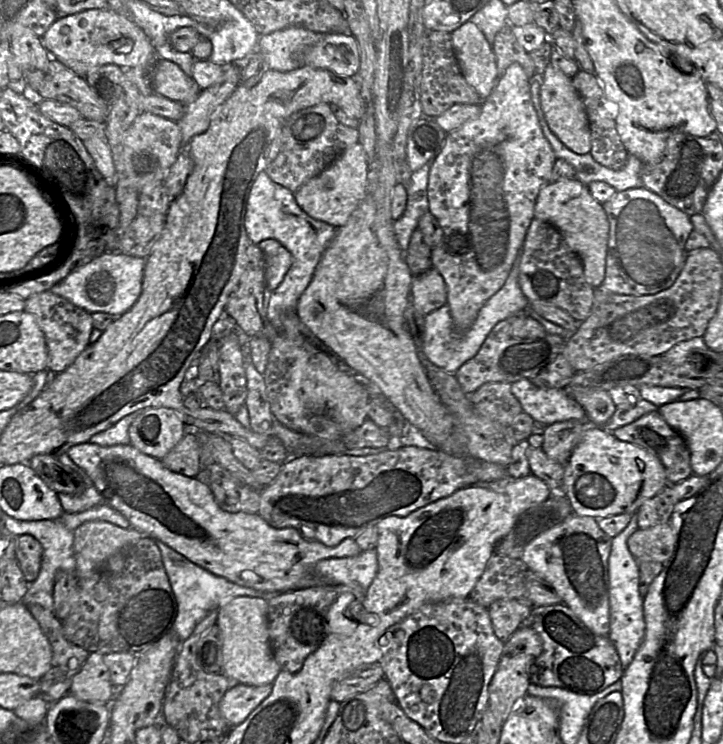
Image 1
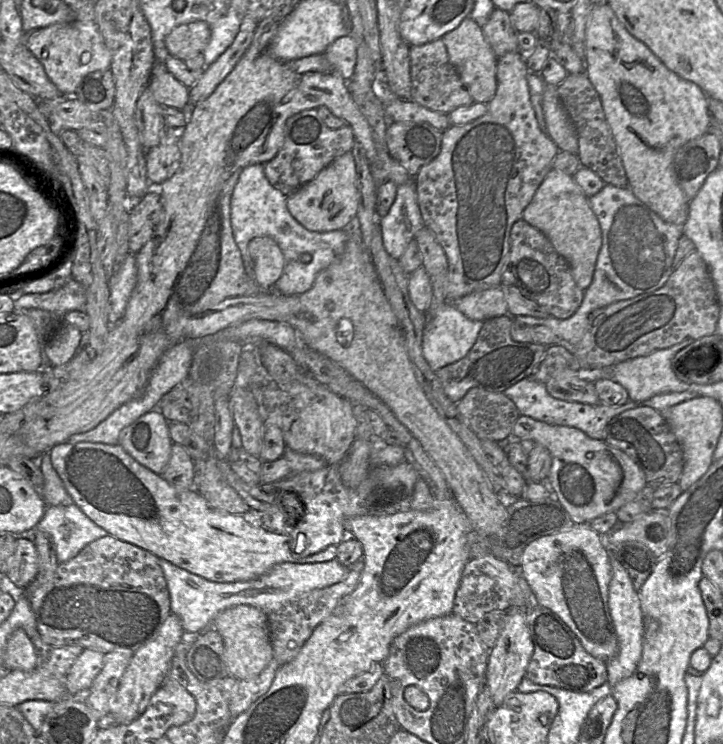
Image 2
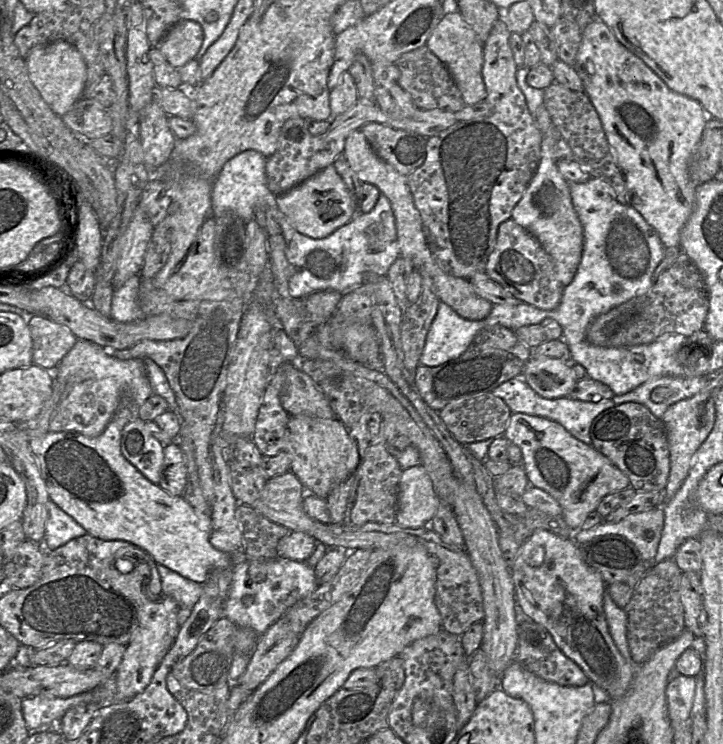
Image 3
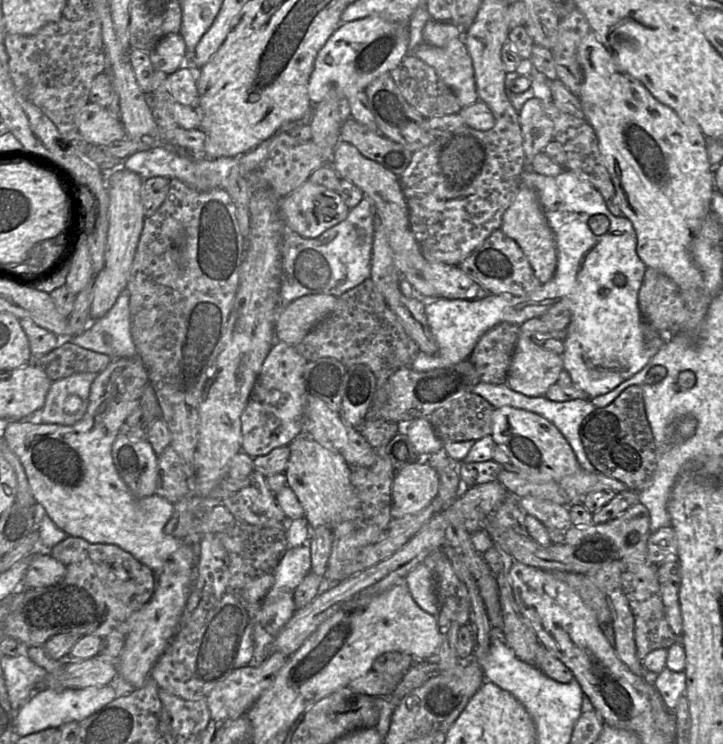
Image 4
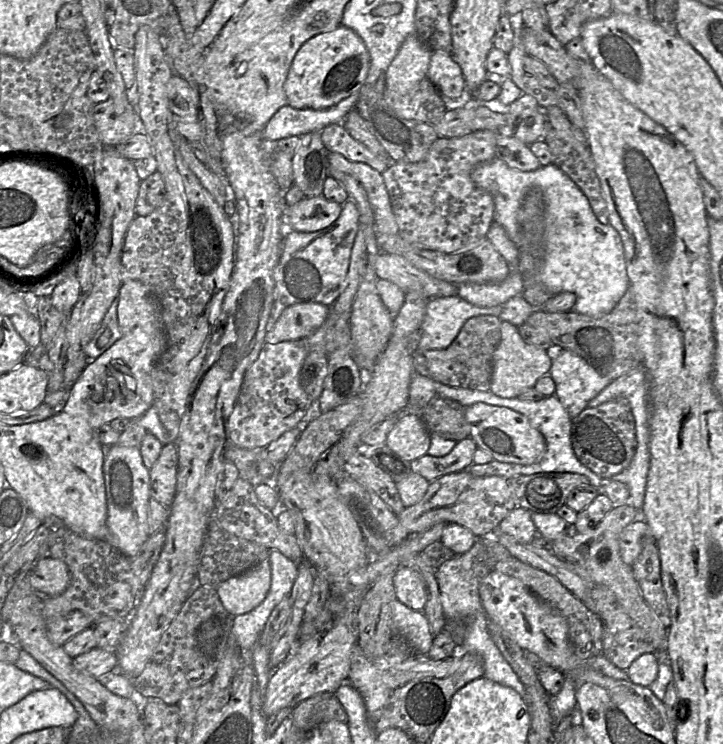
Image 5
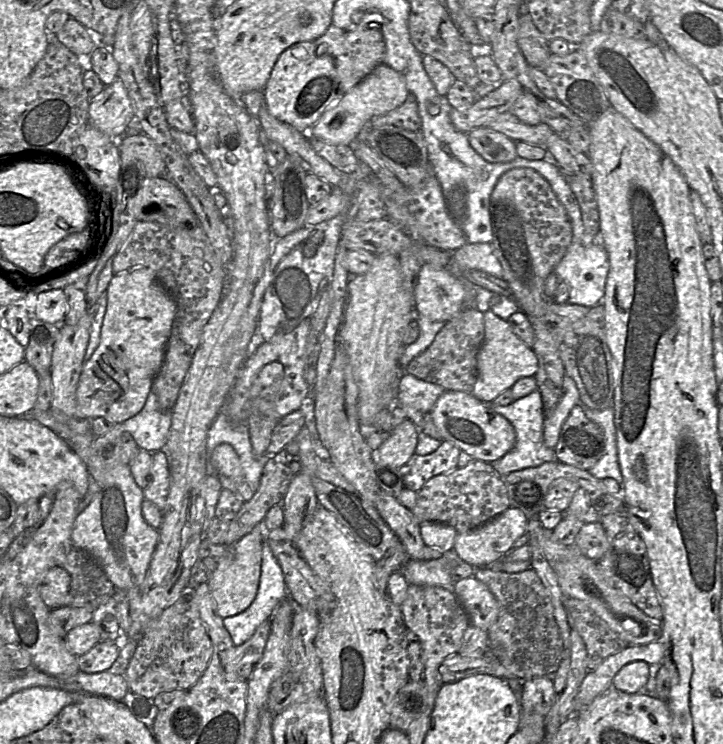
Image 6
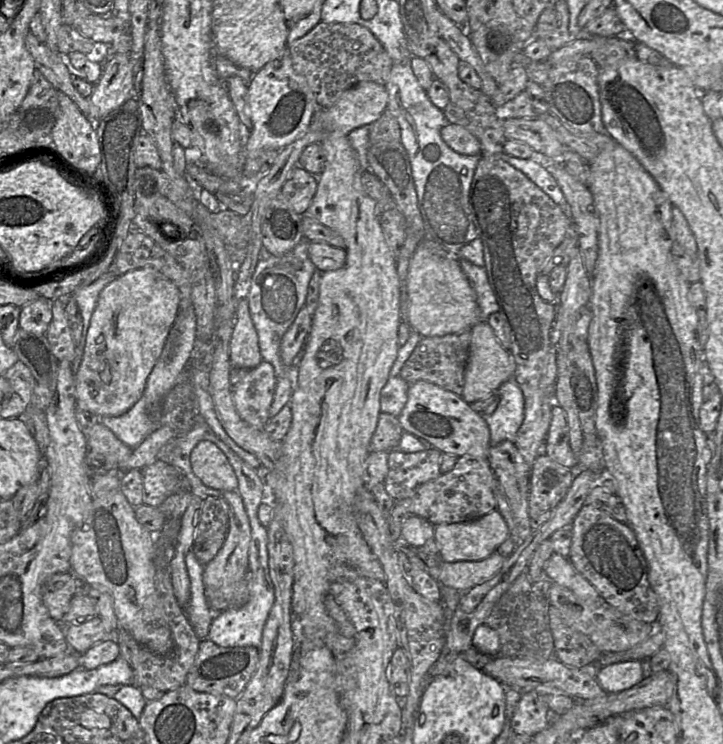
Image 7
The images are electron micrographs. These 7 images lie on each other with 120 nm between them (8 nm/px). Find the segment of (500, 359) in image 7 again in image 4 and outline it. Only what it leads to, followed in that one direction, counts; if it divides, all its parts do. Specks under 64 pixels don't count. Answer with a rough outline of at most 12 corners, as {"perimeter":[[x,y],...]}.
{"perimeter":[[519,334],[506,384],[541,397],[557,383],[562,355]]}

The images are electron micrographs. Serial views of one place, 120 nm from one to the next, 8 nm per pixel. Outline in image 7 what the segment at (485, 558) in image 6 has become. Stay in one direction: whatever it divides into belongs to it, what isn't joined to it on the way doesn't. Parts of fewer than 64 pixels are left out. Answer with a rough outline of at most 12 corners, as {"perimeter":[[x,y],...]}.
{"perimeter":[[499,511],[441,524],[444,561],[488,558],[510,537]]}

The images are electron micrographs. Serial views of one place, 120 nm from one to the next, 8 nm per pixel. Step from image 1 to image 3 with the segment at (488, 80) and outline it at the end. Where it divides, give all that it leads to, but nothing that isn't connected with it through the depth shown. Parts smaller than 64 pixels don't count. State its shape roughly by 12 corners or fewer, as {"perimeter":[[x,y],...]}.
{"perimeter":[[459,11],[425,46],[466,105],[486,99],[483,43]]}

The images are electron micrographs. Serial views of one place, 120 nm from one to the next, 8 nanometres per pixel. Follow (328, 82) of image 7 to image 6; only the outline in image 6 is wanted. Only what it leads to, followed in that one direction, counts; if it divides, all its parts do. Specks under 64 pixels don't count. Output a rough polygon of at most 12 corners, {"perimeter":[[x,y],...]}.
{"perimeter":[[332,24],[314,40],[332,57],[343,93],[383,64],[378,29]]}

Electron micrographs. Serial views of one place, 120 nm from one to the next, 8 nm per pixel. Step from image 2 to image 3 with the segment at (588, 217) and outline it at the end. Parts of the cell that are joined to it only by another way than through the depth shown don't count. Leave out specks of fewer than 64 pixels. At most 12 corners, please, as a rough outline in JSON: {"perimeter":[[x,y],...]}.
{"perimeter":[[543,104],[537,169],[511,219],[531,233],[567,286],[583,228],[554,156],[558,130]]}

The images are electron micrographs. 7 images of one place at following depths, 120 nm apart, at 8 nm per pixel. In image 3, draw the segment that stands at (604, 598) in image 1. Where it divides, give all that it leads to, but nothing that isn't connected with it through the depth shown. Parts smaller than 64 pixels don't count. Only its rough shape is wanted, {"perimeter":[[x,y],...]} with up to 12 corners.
{"perimeter":[[532,533],[510,567],[517,607],[611,702],[634,668],[606,582],[572,538]]}

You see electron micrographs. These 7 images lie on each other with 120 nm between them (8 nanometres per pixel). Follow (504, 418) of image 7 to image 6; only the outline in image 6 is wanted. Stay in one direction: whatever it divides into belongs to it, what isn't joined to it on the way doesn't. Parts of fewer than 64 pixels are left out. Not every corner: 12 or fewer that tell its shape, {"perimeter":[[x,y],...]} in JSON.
{"perimeter":[[538,390],[509,405],[484,403],[508,419],[514,447],[490,463],[505,477],[559,461],[544,442]]}

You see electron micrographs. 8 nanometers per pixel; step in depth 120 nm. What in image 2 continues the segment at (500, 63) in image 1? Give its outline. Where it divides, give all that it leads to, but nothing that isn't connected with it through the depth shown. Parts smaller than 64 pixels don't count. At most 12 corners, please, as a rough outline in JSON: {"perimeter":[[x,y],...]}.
{"perimeter":[[495,8],[482,32],[497,58],[520,51],[509,12]]}

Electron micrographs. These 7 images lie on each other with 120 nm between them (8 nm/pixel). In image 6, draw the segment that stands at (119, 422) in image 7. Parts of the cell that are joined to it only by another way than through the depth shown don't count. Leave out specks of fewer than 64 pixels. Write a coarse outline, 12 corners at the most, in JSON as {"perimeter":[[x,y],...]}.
{"perimeter":[[151,390],[143,409],[123,422],[139,449],[163,450],[172,412]]}

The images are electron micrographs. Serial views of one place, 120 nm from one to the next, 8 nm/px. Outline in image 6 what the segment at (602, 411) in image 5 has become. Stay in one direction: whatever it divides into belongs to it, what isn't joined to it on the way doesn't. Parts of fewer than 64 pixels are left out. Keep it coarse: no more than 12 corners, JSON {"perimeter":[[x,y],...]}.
{"perimeter":[[576,405],[555,453],[589,471],[605,452],[604,431]]}

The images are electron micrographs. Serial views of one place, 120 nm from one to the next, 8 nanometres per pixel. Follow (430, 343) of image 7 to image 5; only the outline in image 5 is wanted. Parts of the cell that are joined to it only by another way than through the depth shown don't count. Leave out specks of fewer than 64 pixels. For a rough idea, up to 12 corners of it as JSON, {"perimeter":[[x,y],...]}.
{"perimeter":[[468,319],[447,348],[416,349],[414,373],[488,391],[502,320]]}

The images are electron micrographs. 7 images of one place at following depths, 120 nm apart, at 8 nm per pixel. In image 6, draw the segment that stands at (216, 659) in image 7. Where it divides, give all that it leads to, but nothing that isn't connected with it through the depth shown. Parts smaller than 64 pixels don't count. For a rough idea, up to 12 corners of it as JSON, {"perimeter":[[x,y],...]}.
{"perimeter":[[263,622],[245,643],[221,653],[228,681],[248,681],[271,630]]}

